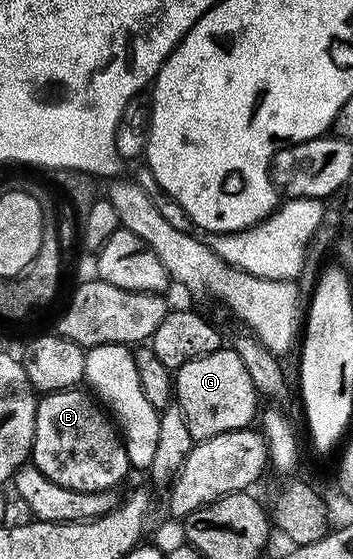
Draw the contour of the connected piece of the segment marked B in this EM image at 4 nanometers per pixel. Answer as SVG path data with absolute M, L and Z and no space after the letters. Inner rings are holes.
M82 388L41 395L37 404L33 465L38 466L44 476L69 490L100 492L118 488L132 467L111 415Z

